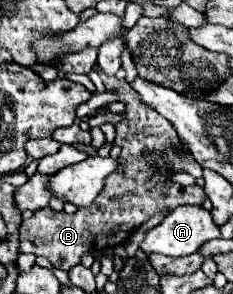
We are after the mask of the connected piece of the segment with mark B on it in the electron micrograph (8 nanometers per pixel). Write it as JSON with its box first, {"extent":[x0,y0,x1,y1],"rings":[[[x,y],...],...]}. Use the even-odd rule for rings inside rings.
{"extent":[20,73,206,271],"rings":[[[100,73],[106,89],[118,91],[118,101],[126,103],[124,115],[128,121],[116,123],[116,139],[114,143],[122,147],[120,151],[120,169],[112,173],[106,181],[106,191],[100,195],[102,203],[94,207],[82,207],[76,213],[54,211],[50,207],[34,211],[34,215],[20,225],[20,253],[34,253],[36,257],[46,257],[52,267],[70,271],[80,263],[82,253],[92,249],[110,249],[128,241],[128,237],[142,227],[156,213],[168,215],[172,209],[180,205],[202,205],[206,195],[200,185],[178,185],[170,177],[176,173],[200,173],[202,167],[196,165],[196,159],[190,153],[180,149],[180,139],[176,137],[176,129],[172,129],[170,121],[164,121],[160,113],[140,101],[140,95],[124,81],[116,77],[104,77]],[[180,149],[180,151],[176,151]],[[116,191],[116,197],[114,197]],[[122,199],[122,203],[120,203]]]}

